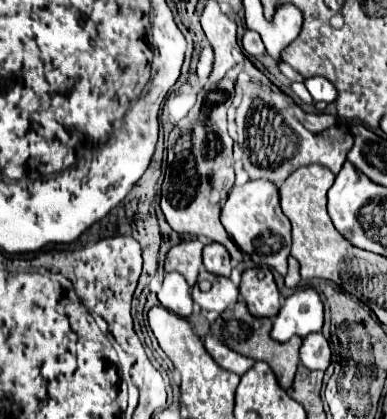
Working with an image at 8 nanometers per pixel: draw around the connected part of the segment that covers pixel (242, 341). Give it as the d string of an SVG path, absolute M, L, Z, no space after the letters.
M241 299L235 303L235 307L223 311L217 317L217 321L211 325L211 335L215 339L219 339L223 345L227 345L229 349L233 349L233 351L237 351L237 353L241 353L245 357L269 363L269 367L275 371L277 383L283 389L289 389L291 383L293 383L297 365L299 365L299 347L301 347L303 339L301 337L293 337L287 343L279 343L279 341L273 341L269 337L269 331L271 331L271 319L267 319L267 317L253 317L247 311L247 305Z

